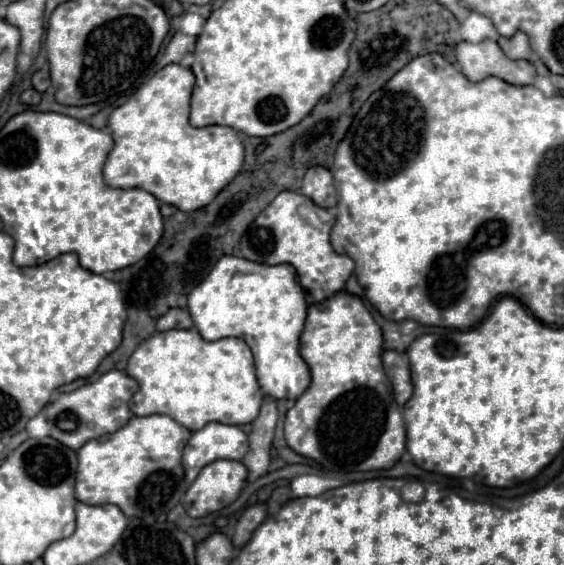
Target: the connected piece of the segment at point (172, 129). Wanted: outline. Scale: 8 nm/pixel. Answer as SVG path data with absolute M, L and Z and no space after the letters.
M166 65L166 67L160 69L152 79L148 79L124 105L120 105L118 109L114 109L114 113L110 115L110 121L108 121L108 127L110 127L112 137L114 137L114 149L110 151L110 155L108 155L106 163L104 163L104 181L106 181L108 187L120 187L120 189L140 187L140 189L152 193L158 201L162 201L162 203L166 203L166 205L174 205L174 207L178 207L180 211L196 211L196 209L202 209L204 205L208 205L208 203L220 193L220 189L224 189L224 187L238 175L238 171L242 169L242 163L244 163L244 145L242 145L238 133L236 133L232 127L222 127L222 125L202 127L202 129L192 127L190 121L188 121L192 87L194 87L194 73L192 73L192 69L182 67L182 65Z

